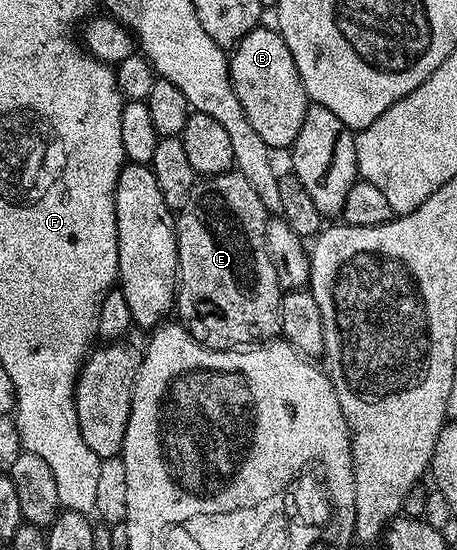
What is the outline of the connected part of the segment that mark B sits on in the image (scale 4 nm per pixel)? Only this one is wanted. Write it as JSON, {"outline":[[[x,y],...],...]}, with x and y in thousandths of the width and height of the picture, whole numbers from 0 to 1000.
{"outline":[[[562,49],[523,73],[501,107],[510,164],[547,229],[589,269],[635,271],[659,236],[659,222],[667,222],[676,184],[659,135],[650,135],[650,113],[641,113],[641,98],[624,84],[624,69],[600,49]]]}

